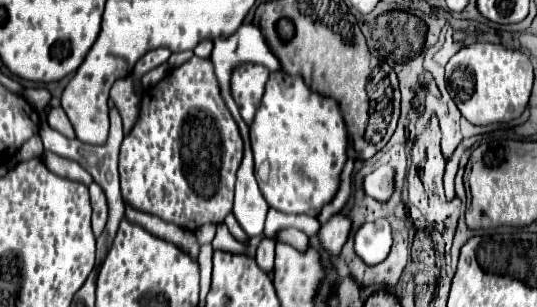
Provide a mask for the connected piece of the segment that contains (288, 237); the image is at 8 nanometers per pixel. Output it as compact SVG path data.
M293 227L279 231L279 233L277 233L277 241L289 243L289 245L293 245L293 247L299 249L299 251L305 251L305 247L309 245L309 237L303 235L299 229L293 229Z

